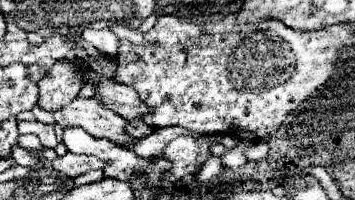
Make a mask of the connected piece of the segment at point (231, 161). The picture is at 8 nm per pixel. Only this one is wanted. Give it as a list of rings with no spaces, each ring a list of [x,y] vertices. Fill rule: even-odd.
[[[240,140],[238,148],[230,148],[230,150],[222,156],[224,164],[226,164],[228,168],[240,168],[240,166],[244,166],[244,164],[248,162],[248,158],[246,158],[248,146],[252,146],[252,144],[248,144],[246,140]]]

